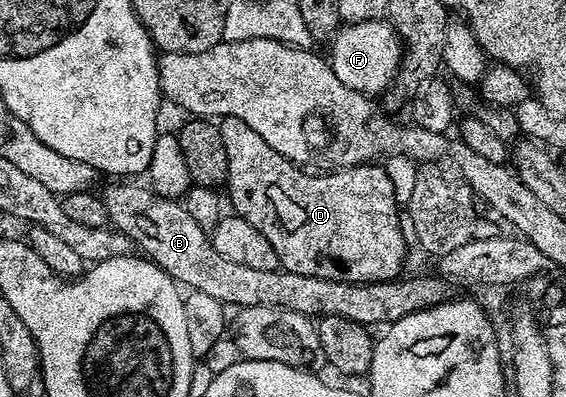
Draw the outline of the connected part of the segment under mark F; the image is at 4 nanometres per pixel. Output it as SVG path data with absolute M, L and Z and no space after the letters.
M387 18L343 24L330 41L329 47L329 63L337 79L349 86L349 90L357 90L362 96L372 98L386 92L395 83L405 55L404 45Z

